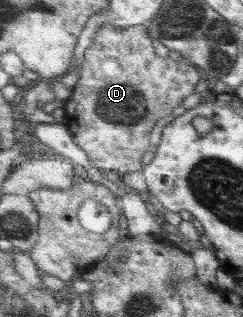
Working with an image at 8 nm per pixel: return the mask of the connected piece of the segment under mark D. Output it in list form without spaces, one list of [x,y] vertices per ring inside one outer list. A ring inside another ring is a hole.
[[[104,24],[96,32],[93,44],[84,52],[78,81],[63,106],[66,111],[63,121],[70,130],[73,142],[85,150],[92,164],[99,169],[116,170],[119,174],[142,169],[141,157],[152,148],[149,135],[153,126],[157,120],[171,115],[175,108],[182,106],[183,99],[194,93],[202,77],[201,71],[194,65],[156,55],[151,41],[145,24],[127,28]]]

